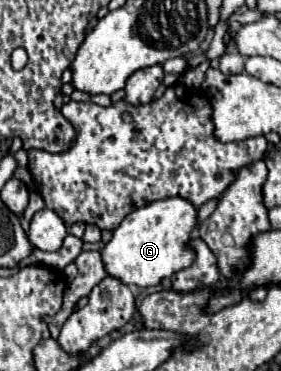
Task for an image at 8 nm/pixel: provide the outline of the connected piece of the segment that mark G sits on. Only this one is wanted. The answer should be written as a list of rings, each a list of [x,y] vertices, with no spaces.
[[[161,199],[153,201],[141,209],[135,209],[127,215],[121,225],[113,231],[113,237],[101,249],[101,261],[105,265],[105,273],[137,287],[155,287],[161,279],[171,277],[175,271],[189,267],[195,259],[193,251],[187,249],[187,241],[197,221],[195,207],[181,199]]]

